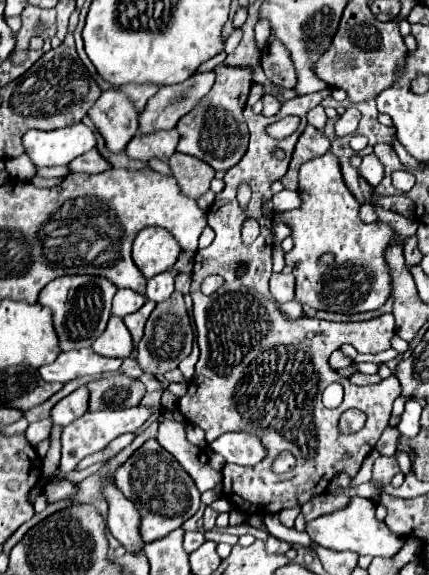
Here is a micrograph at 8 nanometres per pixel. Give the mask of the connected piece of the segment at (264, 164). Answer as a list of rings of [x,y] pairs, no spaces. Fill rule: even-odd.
[[[326,88],[314,94],[286,100],[280,112],[272,118],[254,114],[250,106],[244,108],[244,118],[250,128],[250,144],[242,160],[226,172],[226,188],[214,196],[214,202],[206,212],[208,226],[216,232],[216,238],[208,248],[198,250],[194,258],[190,296],[194,300],[200,360],[196,364],[196,374],[188,384],[188,392],[178,400],[178,410],[186,422],[196,424],[204,430],[207,443],[231,430],[246,432],[250,428],[246,422],[274,422],[274,430],[266,428],[260,436],[262,444],[268,448],[268,456],[262,464],[246,468],[227,463],[222,468],[222,492],[244,514],[268,514],[270,510],[276,514],[284,508],[302,506],[310,498],[324,494],[336,474],[346,472],[350,478],[354,478],[364,458],[372,452],[380,434],[388,426],[392,402],[402,392],[400,382],[393,374],[378,384],[354,386],[348,378],[342,378],[328,364],[330,354],[342,344],[352,344],[358,352],[388,350],[394,336],[392,314],[384,314],[368,322],[348,324],[326,322],[318,318],[292,320],[280,312],[278,302],[270,296],[268,290],[268,280],[272,274],[270,250],[274,216],[270,204],[270,186],[286,174],[294,144],[306,127],[308,110],[328,98],[330,92],[332,90]],[[284,116],[298,116],[301,120],[298,130],[284,140],[270,138],[266,134],[266,126],[282,120]],[[276,150],[284,150],[284,160],[278,160],[274,156]],[[244,180],[252,188],[252,198],[242,210],[236,200],[236,188]],[[246,218],[254,218],[260,224],[260,236],[250,246],[246,246],[240,238],[240,228]],[[238,264],[248,264],[244,278],[236,276]],[[210,274],[220,274],[224,278],[224,284],[212,296],[204,296],[200,292],[200,284]],[[332,382],[340,382],[344,386],[344,402],[342,406],[328,410],[322,404],[322,392]],[[350,408],[362,410],[366,414],[366,424],[362,430],[344,436],[338,428],[338,420],[342,412]],[[280,452],[292,452],[296,456],[294,470],[286,474],[272,472],[272,462]]]

